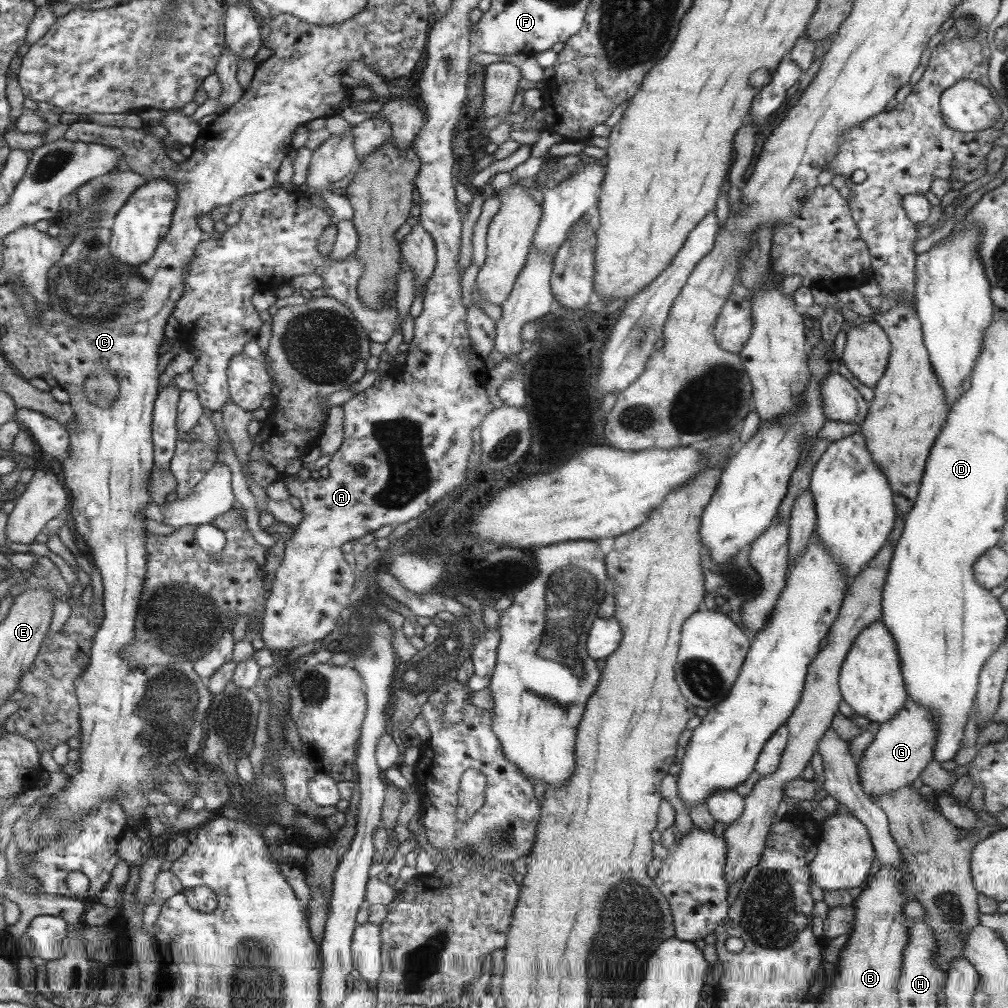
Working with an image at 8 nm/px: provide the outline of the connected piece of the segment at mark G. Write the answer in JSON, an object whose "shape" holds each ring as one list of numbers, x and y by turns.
{"shape":[[907,701,891,720,878,726,871,744,856,760,858,783,871,802,875,803,878,796,911,785,927,764,932,762,938,728,934,726,930,713,929,708]]}

